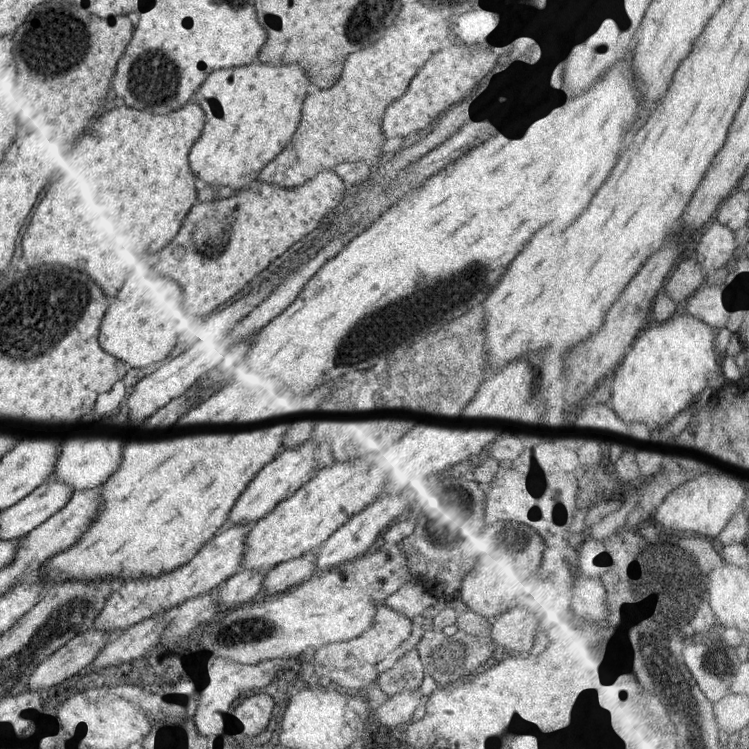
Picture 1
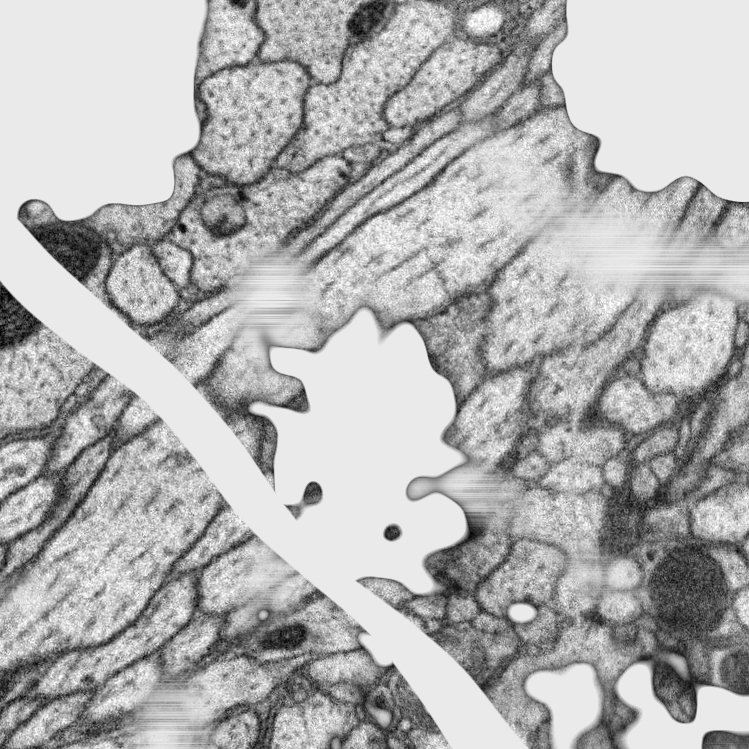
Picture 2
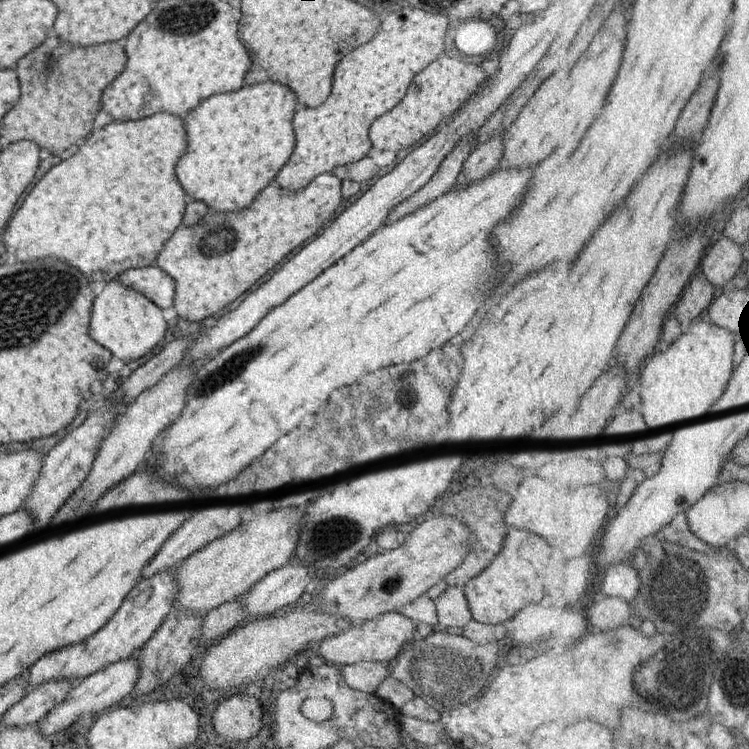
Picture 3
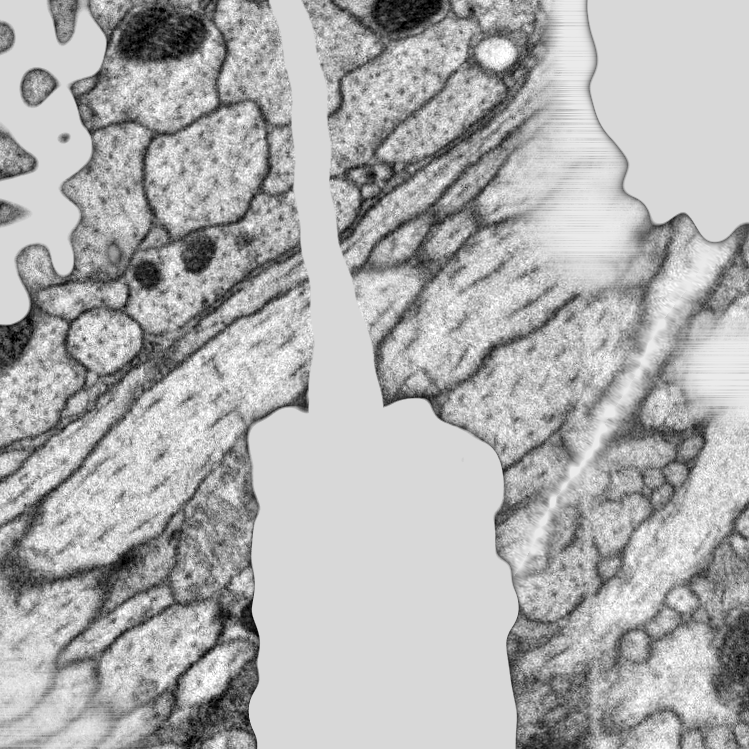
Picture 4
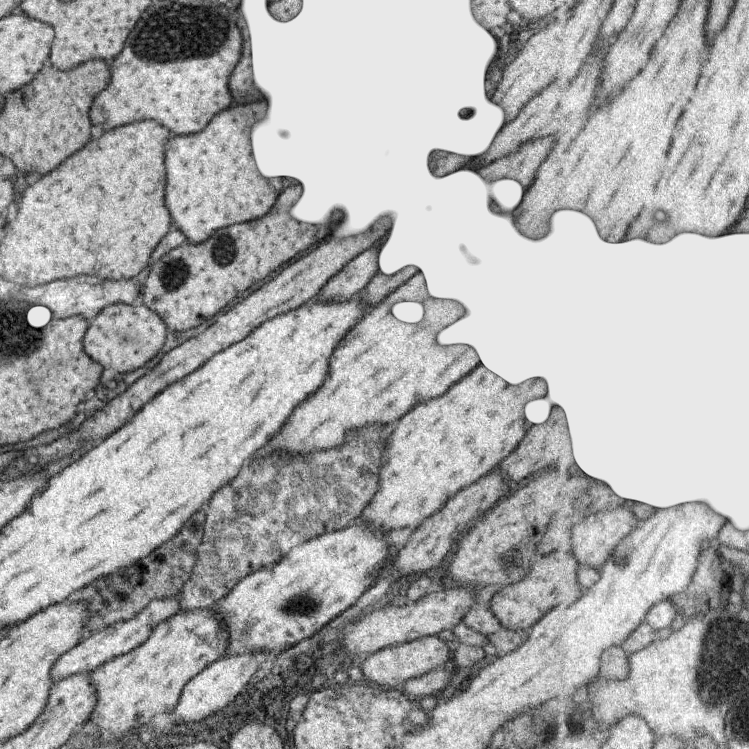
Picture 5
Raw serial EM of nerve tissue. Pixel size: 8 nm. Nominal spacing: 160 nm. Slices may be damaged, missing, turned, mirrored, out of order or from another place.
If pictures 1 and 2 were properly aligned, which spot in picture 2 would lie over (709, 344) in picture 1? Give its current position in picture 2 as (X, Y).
(731, 320)

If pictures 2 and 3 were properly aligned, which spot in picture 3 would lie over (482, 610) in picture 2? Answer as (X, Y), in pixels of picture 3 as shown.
(463, 617)

